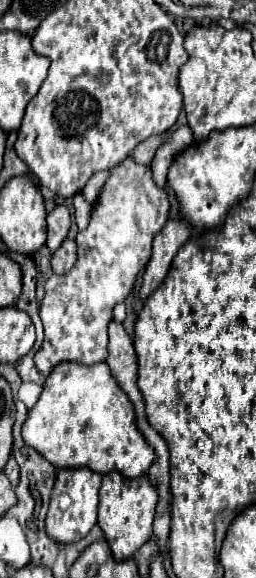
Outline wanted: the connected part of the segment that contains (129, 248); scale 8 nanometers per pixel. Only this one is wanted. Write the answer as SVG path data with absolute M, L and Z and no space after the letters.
M130 155L110 169L106 183L100 189L96 205L90 213L90 223L84 231L76 235L78 245L78 261L74 269L66 275L54 275L46 281L46 293L38 307L42 325L44 325L44 341L38 349L34 363L38 371L48 377L52 369L62 361L74 361L82 365L96 365L108 359L108 325L114 319L112 309L126 301L132 293L138 275L146 269L152 255L152 241L156 233L166 225L170 217L170 201L168 193L158 187L152 179L152 169L148 165L136 163Z

